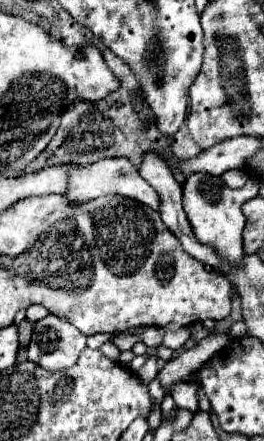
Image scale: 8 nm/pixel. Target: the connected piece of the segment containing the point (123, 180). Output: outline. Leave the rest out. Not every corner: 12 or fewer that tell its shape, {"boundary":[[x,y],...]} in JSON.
{"boundary":[[127,158],[71,170],[69,200],[107,194],[159,208],[159,194]]}

